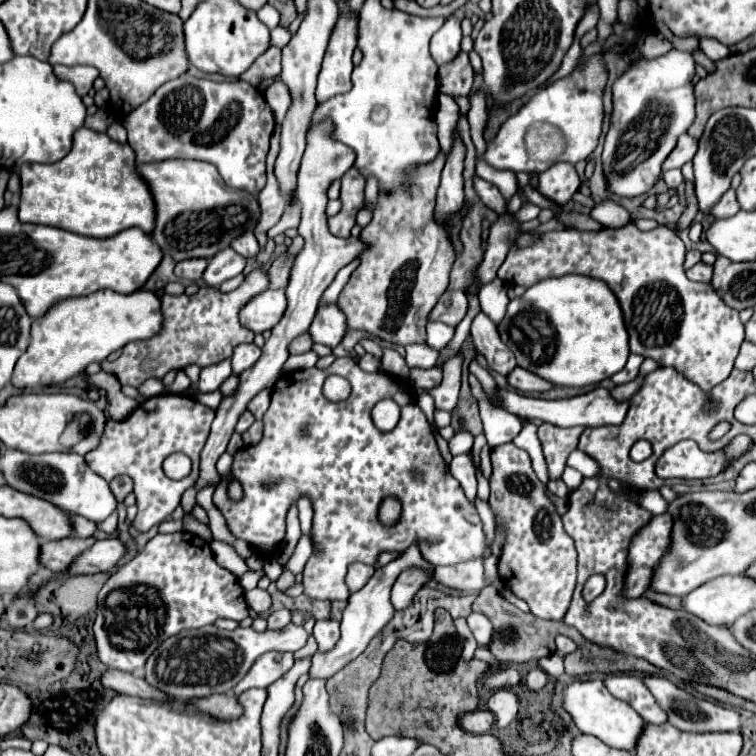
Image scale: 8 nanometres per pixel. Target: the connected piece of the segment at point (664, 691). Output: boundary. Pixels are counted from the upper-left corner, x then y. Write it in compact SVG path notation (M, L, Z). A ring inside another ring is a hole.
M646 676L644 684L650 688L658 704L668 712L670 722L684 732L738 732L738 734L742 732L742 716L734 708L722 708L714 702L696 698L684 688L676 686L666 676Z

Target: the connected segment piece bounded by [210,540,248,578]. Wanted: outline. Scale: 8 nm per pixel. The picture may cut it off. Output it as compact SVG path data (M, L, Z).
M212 542L210 544L212 552L214 552L214 558L218 564L222 564L224 568L228 568L232 574L238 574L238 578L248 572L248 566L246 566L246 560L234 550L234 546L226 544L226 542Z

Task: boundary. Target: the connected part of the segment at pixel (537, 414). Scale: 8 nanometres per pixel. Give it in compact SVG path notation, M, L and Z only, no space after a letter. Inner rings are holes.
M596 388L588 394L580 394L580 396L572 396L572 398L562 398L562 400L542 400L542 398L528 398L528 396L520 396L518 392L512 390L500 390L502 394L502 408L522 416L526 420L540 420L540 422L550 422L554 426L582 426L582 428L594 428L594 426L618 426L628 408L630 402L618 402L612 398L610 390L606 388Z

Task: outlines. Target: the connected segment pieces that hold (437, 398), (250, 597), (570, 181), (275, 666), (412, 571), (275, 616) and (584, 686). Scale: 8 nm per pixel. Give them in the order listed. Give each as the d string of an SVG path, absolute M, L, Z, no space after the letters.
M454 356L444 364L444 380L438 388L428 390L434 398L436 408L442 410L452 410L456 406L458 400L458 392L460 392L460 366L462 366L462 356Z
M254 588L254 590L246 592L246 604L256 614L266 614L266 612L272 610L272 598L270 598L270 594L266 590L260 590L260 588Z
M556 162L540 174L538 190L556 204L564 206L578 188L580 188L580 176L574 164L570 162Z
M266 652L266 654L262 654L254 662L250 672L242 678L242 682L238 682L238 686L234 688L234 694L242 694L248 688L270 686L280 676L284 676L292 668L292 664L294 664L294 654L290 654L290 652Z
M410 566L406 568L398 580L394 582L392 588L392 604L396 610L404 610L412 604L416 592L430 580L430 572L428 568L418 568L418 566Z
M282 608L282 610L278 610L278 612L270 612L270 614L268 614L268 628L270 628L270 630L280 630L280 628L284 628L290 620L292 620L292 612L286 610L286 608Z
M574 680L572 684L568 684L564 688L564 708L570 712L580 732L596 736L612 748L636 754L636 746L642 736L642 730L646 728L646 722L632 706L628 706L628 702L614 698L606 690L602 680Z

